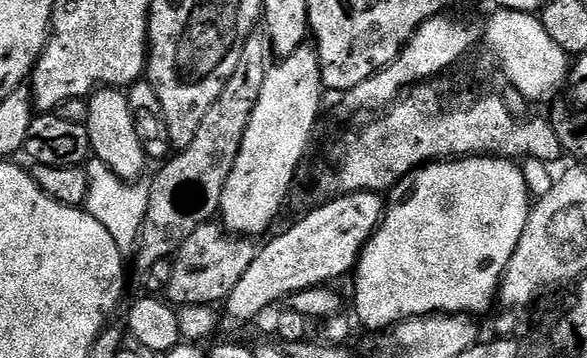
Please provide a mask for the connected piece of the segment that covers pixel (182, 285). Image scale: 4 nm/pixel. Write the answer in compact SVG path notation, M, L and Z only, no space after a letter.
M217 221L204 223L195 234L188 236L188 240L184 240L180 253L173 259L172 280L164 291L165 297L178 308L225 303L232 288L240 284L240 276L248 272L248 264L252 264L258 255L259 247L250 242L253 241L249 237L232 236Z

